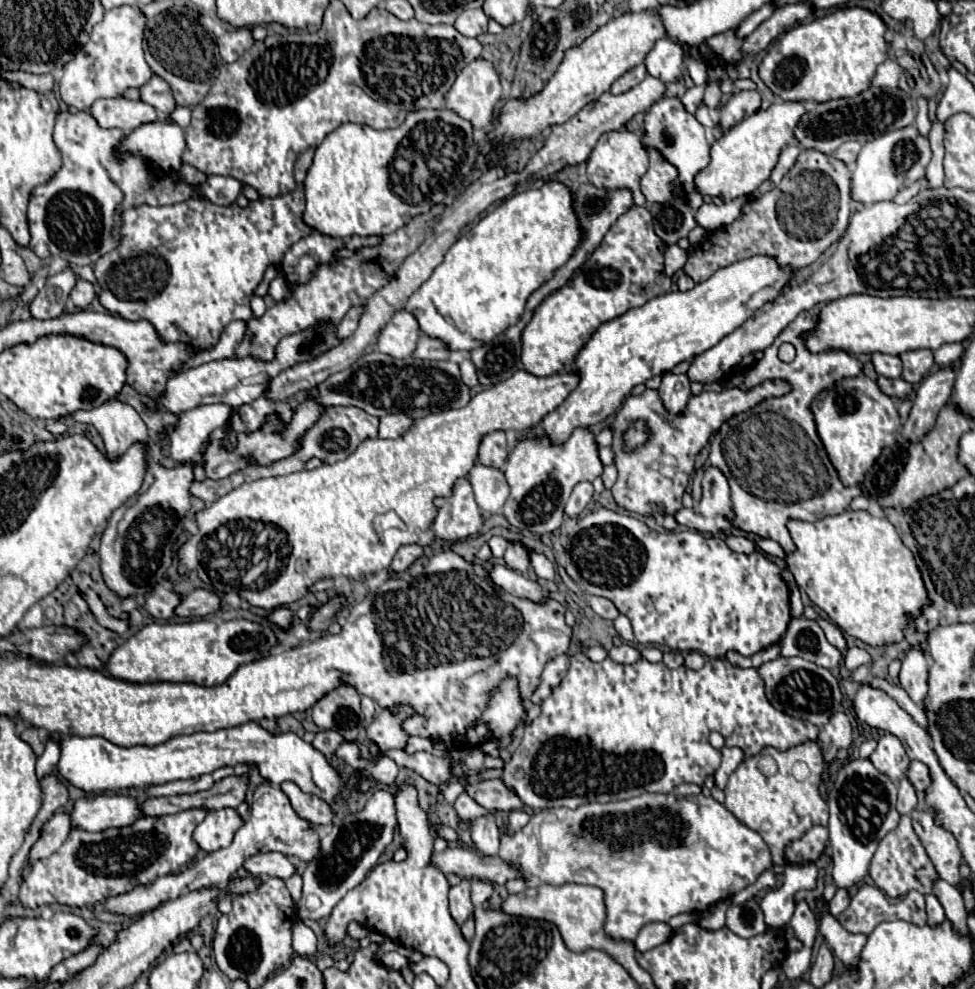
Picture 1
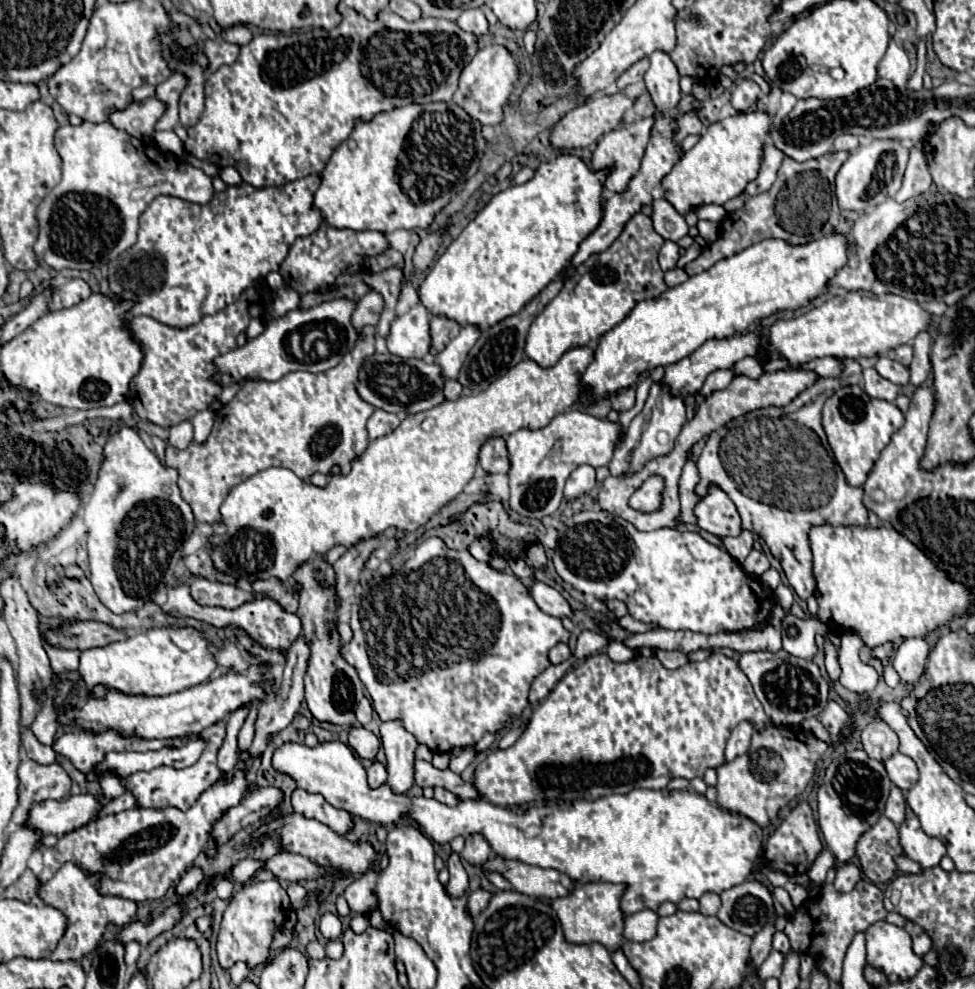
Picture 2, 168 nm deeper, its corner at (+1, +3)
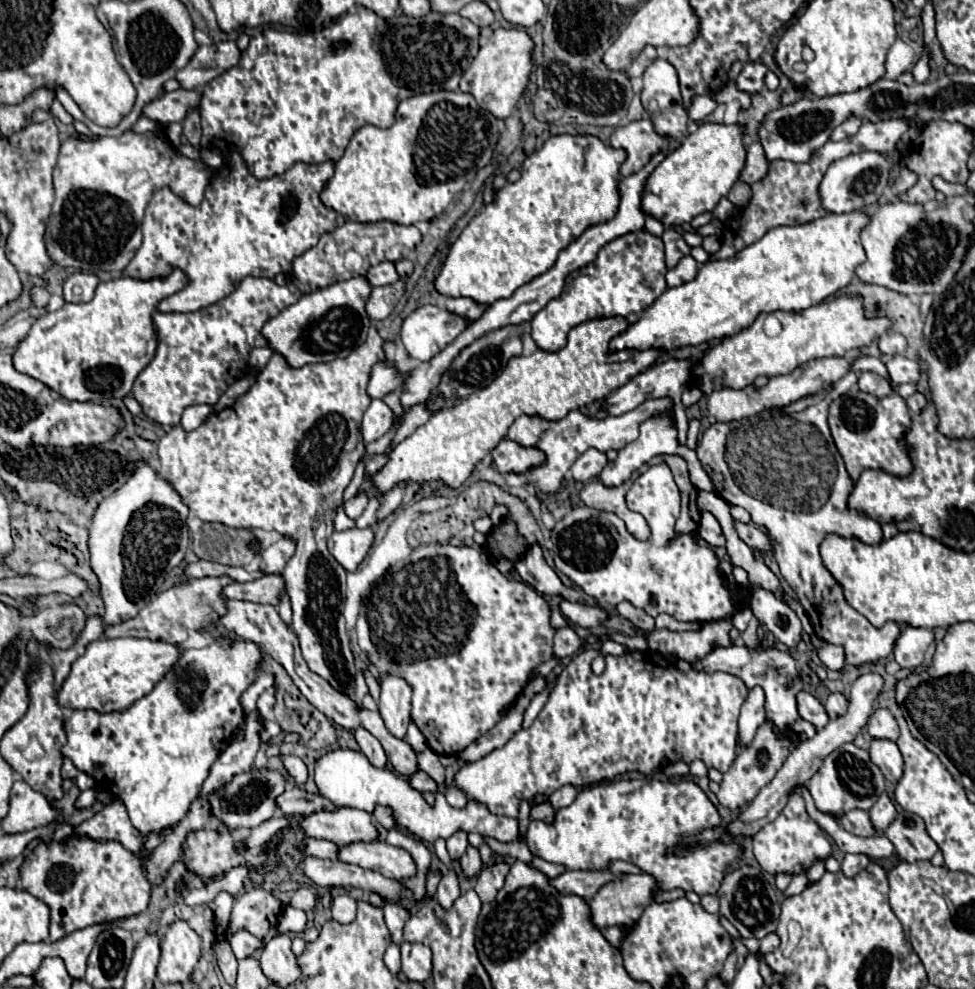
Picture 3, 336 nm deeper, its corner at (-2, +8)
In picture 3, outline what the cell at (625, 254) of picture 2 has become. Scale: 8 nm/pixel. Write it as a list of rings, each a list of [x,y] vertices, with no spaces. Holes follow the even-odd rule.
[[[645,229],[629,233],[607,243],[583,269],[573,273],[565,283],[565,293],[549,301],[531,321],[531,335],[535,343],[545,351],[559,351],[567,343],[567,333],[593,317],[627,317],[631,313],[645,311],[665,289],[665,257],[663,241],[653,237]]]

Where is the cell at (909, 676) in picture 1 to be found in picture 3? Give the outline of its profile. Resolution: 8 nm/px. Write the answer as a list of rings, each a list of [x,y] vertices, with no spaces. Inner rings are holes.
[[[905,627],[895,643],[895,661],[901,667],[917,667],[923,661],[923,655],[933,643],[933,631],[929,629],[917,629],[917,627]]]

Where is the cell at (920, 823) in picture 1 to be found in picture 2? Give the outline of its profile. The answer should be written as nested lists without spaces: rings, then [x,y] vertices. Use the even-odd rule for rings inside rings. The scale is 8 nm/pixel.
[[[912,812],[900,826],[900,840],[904,854],[922,864],[922,868],[934,868],[946,856],[946,844],[934,836],[928,836],[920,826],[918,816]]]

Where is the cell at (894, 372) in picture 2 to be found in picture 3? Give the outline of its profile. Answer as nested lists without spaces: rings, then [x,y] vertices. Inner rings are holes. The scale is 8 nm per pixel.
[[[895,355],[887,361],[887,369],[891,379],[901,385],[901,383],[919,383],[919,375],[921,375],[921,367],[917,361],[911,361],[903,355]]]

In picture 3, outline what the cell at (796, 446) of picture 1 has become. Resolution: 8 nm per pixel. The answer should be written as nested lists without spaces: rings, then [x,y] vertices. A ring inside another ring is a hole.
[[[850,370],[842,379],[833,384],[829,395],[825,391],[815,397],[799,399],[785,409],[767,409],[759,415],[753,415],[753,417],[741,419],[741,421],[733,421],[733,423],[713,423],[703,433],[703,439],[697,449],[697,457],[703,465],[703,469],[707,471],[707,475],[711,477],[711,481],[717,489],[715,493],[721,495],[729,505],[741,505],[743,509],[747,509],[751,515],[751,521],[769,531],[769,535],[777,543],[775,559],[781,569],[781,575],[793,589],[793,593],[795,593],[797,601],[803,605],[805,613],[809,615],[815,635],[819,639],[823,639],[825,643],[843,647],[847,665],[863,665],[863,663],[875,663],[879,659],[885,659],[893,651],[893,643],[897,641],[897,635],[901,633],[901,629],[895,621],[889,621],[883,627],[873,627],[861,613],[857,613],[845,601],[841,585],[827,571],[827,567],[823,565],[821,555],[819,555],[819,545],[829,533],[835,533],[839,537],[859,539],[867,545],[877,545],[883,539],[881,525],[877,521],[869,519],[867,515],[863,515],[859,511],[847,509],[847,497],[849,497],[849,491],[853,489],[853,481],[843,467],[841,455],[837,451],[837,447],[831,439],[829,427],[827,427],[829,405],[837,397],[848,393],[857,381],[858,376]]]

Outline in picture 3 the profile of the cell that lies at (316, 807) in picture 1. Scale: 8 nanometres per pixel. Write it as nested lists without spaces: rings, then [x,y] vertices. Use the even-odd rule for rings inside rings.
[[[339,807],[333,813],[329,811],[313,813],[301,821],[301,827],[309,837],[333,841],[339,847],[357,841],[369,843],[377,841],[379,837],[373,817],[361,809],[351,809],[351,807]]]

